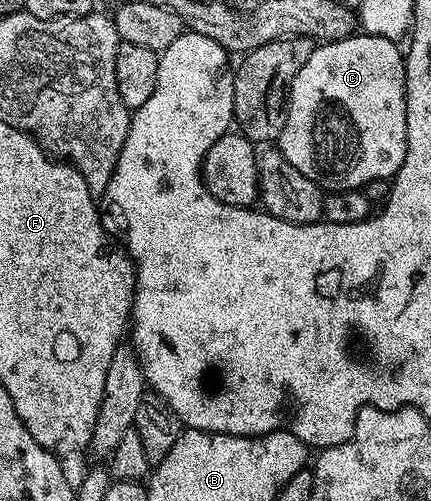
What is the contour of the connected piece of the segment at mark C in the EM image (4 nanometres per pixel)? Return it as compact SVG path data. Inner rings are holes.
M363 31L337 41L325 41L317 44L312 50L310 59L306 59L306 63L302 63L298 75L292 80L292 88L288 90L288 114L278 138L278 148L285 159L296 167L302 175L325 191L360 189L371 181L395 177L406 159L406 131L408 128L406 127L406 95L404 94L404 59L405 54L397 42L385 37L375 37Z

